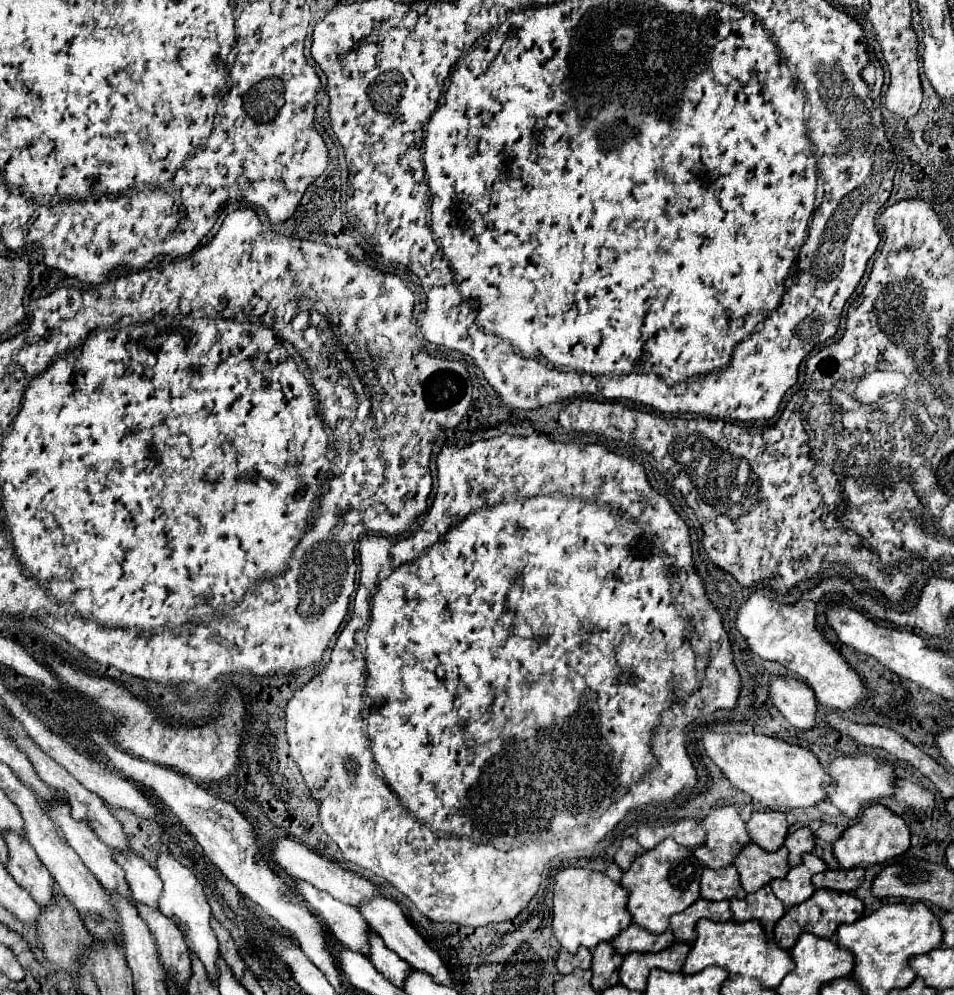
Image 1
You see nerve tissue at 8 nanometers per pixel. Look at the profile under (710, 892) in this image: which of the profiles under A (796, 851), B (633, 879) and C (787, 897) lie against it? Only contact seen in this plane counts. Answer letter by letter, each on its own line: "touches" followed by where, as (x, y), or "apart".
A: apart
B: touches (700, 881)
C: apart

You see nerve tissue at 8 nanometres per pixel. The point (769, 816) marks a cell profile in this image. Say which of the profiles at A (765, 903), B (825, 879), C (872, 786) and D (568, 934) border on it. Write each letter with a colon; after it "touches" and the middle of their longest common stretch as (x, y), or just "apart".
A: apart
B: apart
C: apart
D: apart

